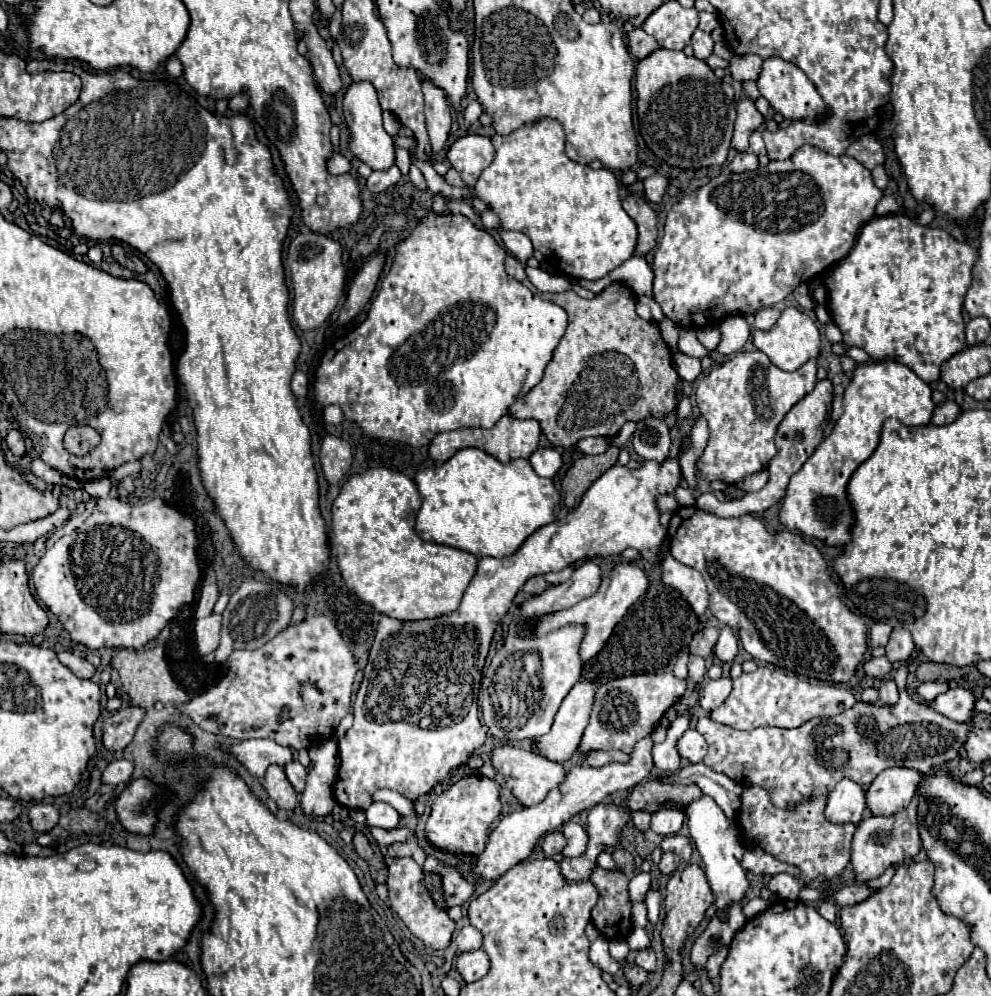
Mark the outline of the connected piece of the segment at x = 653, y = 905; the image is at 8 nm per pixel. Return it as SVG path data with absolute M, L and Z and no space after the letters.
M651 886L645 894L645 904L647 904L647 910L649 910L649 922L655 924L657 918L659 918L659 908L661 908L661 892Z

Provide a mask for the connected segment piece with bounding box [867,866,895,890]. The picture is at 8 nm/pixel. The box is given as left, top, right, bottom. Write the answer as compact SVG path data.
M891 866L891 868L887 868L879 878L873 878L873 880L869 880L867 882L867 886L869 888L873 888L873 890L881 890L881 888L885 888L889 882L891 882L891 878L893 878L893 874L895 874L895 868Z

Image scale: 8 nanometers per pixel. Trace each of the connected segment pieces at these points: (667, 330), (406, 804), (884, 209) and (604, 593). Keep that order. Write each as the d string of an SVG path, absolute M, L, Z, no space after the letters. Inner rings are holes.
M665 318L665 320L659 324L659 328L661 328L663 340L667 342L667 346L669 346L673 352L677 352L677 332L679 332L679 326L673 324L669 318Z
M377 790L373 798L391 804L391 806L401 814L401 816L417 816L413 802L409 802L405 796L397 794L397 792L393 792L393 790Z
M885 196L885 198L881 198L879 200L879 204L877 204L877 216L885 216L885 214L897 214L897 212L901 212L901 206L897 204L897 200L893 198L893 196Z
M619 562L611 572L603 574L601 586L597 588L597 592L593 596L583 598L581 602L577 602L575 606L571 606L567 610L543 616L537 622L537 626L533 630L533 636L543 636L543 634L547 634L551 630L557 630L557 628L561 628L565 624L571 624L571 622L583 622L583 624L587 624L587 636L581 642L581 658L591 660L593 656L597 656L603 650L603 646L609 640L617 622L627 614L631 604L635 604L641 598L641 594L645 594L647 588L649 588L649 578L639 566L635 566L631 562Z

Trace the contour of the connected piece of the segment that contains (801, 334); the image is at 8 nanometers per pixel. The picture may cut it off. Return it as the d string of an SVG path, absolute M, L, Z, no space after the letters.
M789 306L789 308L785 308L781 312L781 318L777 320L777 324L771 330L767 330L767 332L755 330L753 344L755 344L757 350L767 354L769 360L777 368L781 368L781 370L797 370L807 360L819 356L819 352L821 352L821 334L819 334L819 328L815 326L815 322L807 314L803 314L801 310Z

